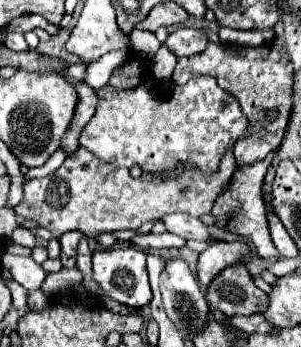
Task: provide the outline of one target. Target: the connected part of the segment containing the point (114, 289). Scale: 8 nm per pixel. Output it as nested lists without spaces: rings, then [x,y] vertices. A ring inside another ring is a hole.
[[[135,247],[98,250],[92,256],[92,276],[100,284],[100,288],[114,298],[116,302],[130,306],[130,308],[142,308],[152,300],[148,274],[146,274],[146,252]]]

